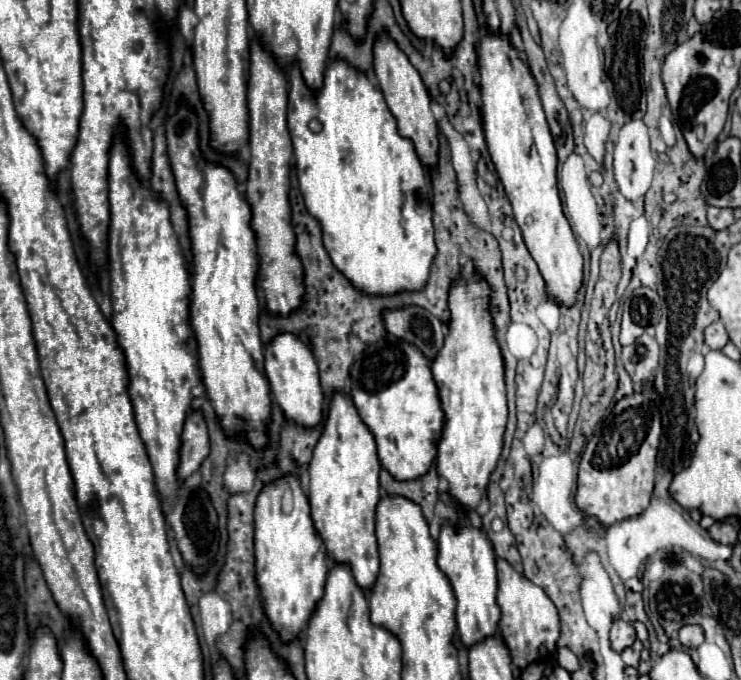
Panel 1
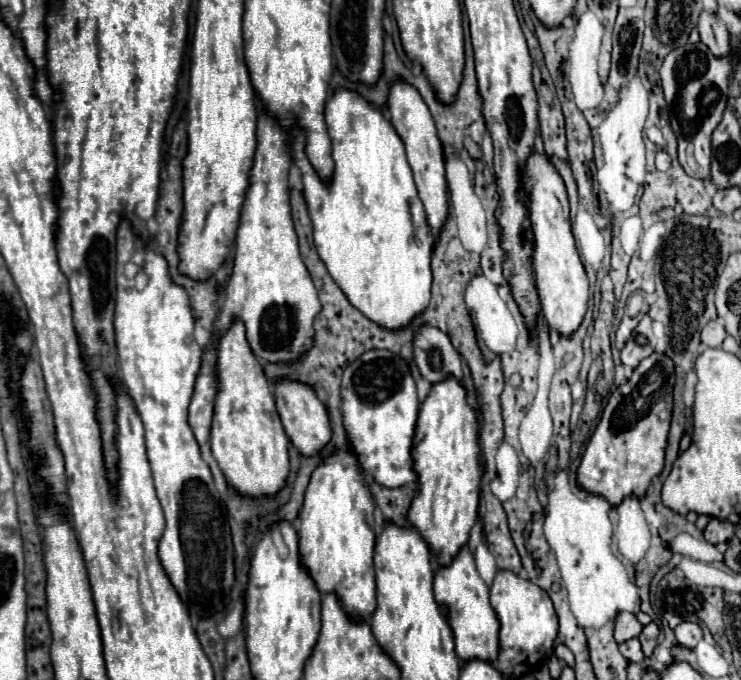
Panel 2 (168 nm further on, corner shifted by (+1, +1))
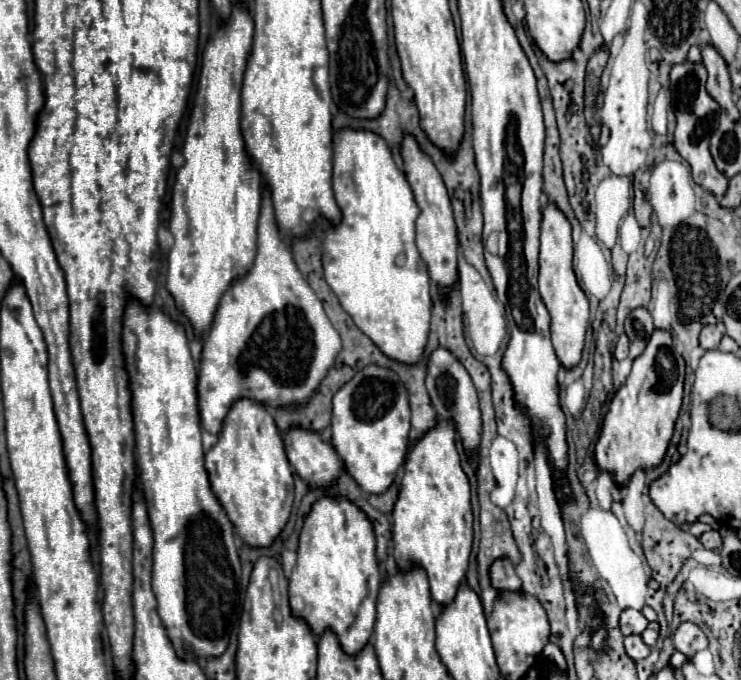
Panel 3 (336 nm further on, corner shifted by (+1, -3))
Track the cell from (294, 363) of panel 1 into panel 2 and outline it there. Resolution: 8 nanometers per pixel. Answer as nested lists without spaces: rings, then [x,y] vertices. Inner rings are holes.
[[[282,378],[282,380],[274,382],[272,390],[276,396],[276,408],[278,408],[280,420],[284,424],[288,438],[292,440],[292,444],[304,456],[312,456],[312,454],[320,452],[328,444],[332,430],[328,424],[326,406],[324,406],[324,402],[320,402],[316,390],[308,390],[308,386],[304,386],[304,382],[292,382],[290,378]]]

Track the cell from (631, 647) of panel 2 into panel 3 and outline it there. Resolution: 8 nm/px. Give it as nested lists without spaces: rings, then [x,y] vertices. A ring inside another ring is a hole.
[[[638,634],[626,636],[626,638],[624,638],[624,646],[626,646],[626,652],[628,652],[628,656],[630,656],[632,660],[642,660],[642,658],[646,658],[646,656],[650,654],[650,650],[652,650],[648,644],[644,644],[642,636],[638,636]]]

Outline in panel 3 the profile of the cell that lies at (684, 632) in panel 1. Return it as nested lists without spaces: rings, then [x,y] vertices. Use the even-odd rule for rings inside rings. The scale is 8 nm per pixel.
[[[684,622],[676,628],[674,636],[672,636],[674,648],[686,656],[694,656],[698,650],[708,646],[708,638],[702,632],[702,628],[694,622]]]

